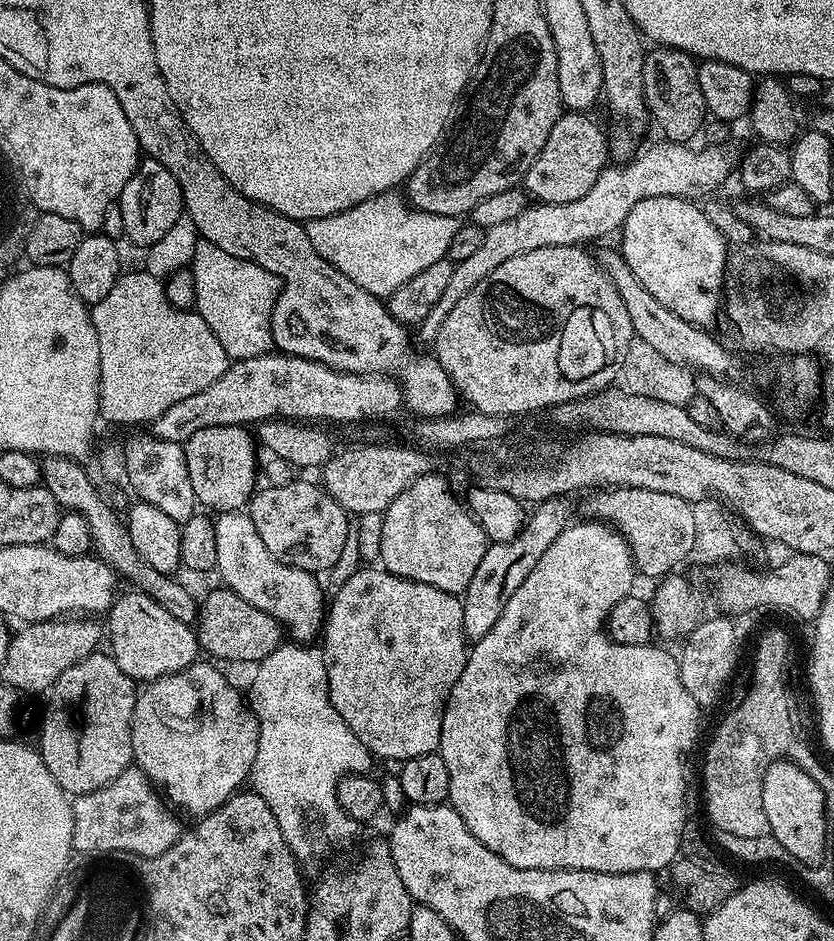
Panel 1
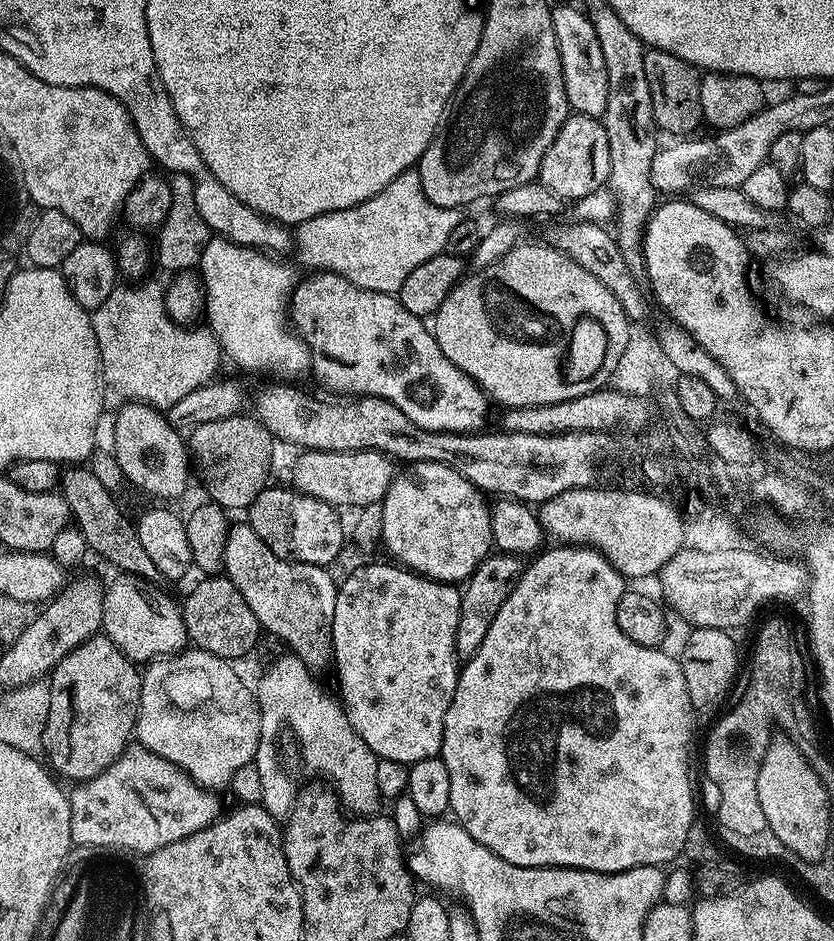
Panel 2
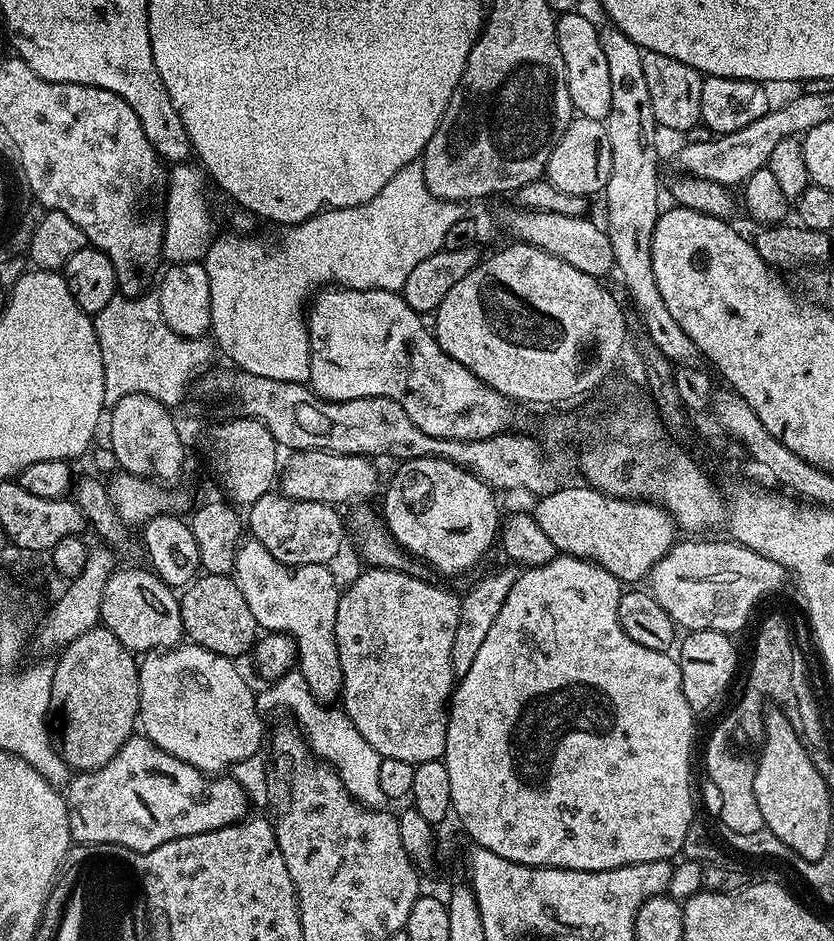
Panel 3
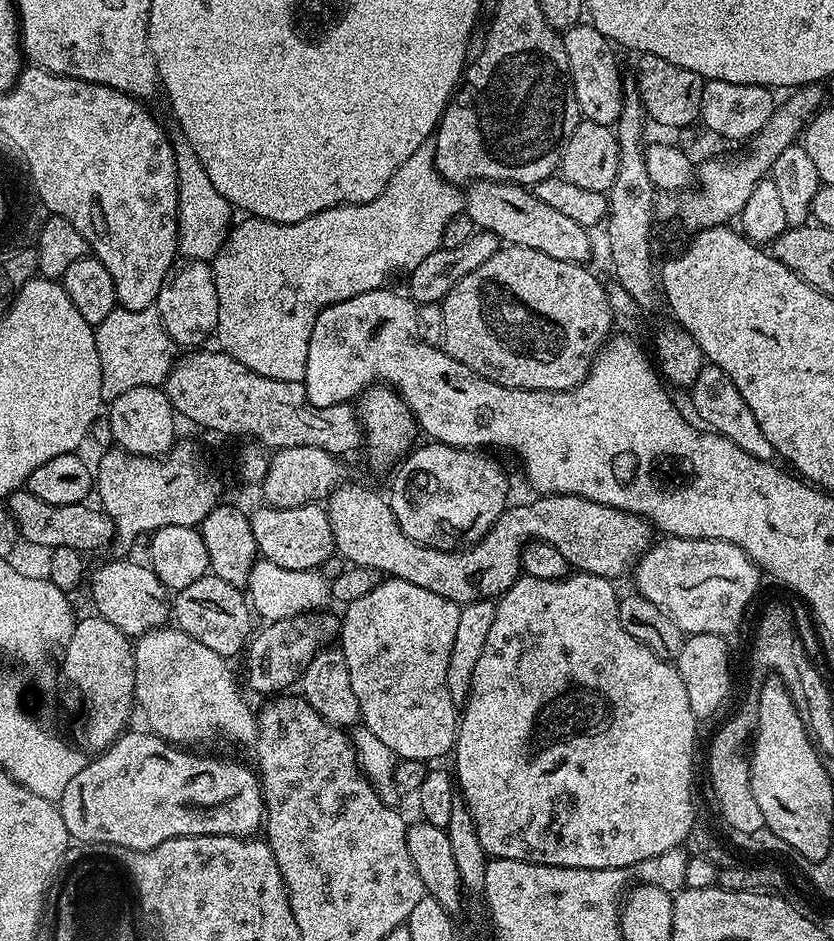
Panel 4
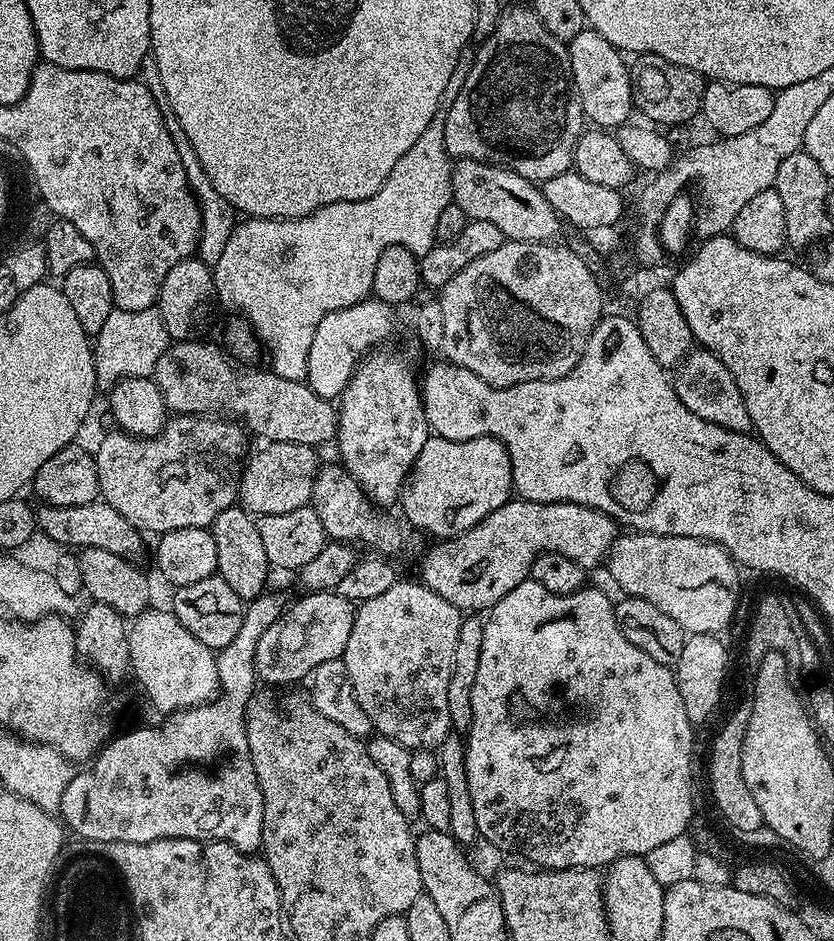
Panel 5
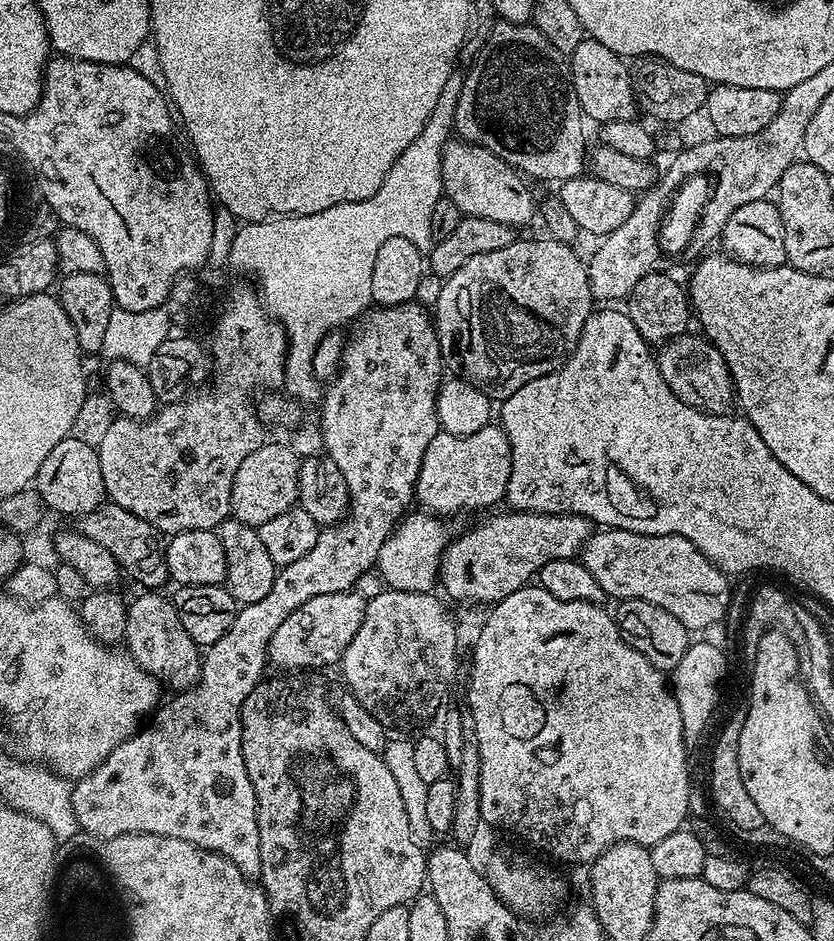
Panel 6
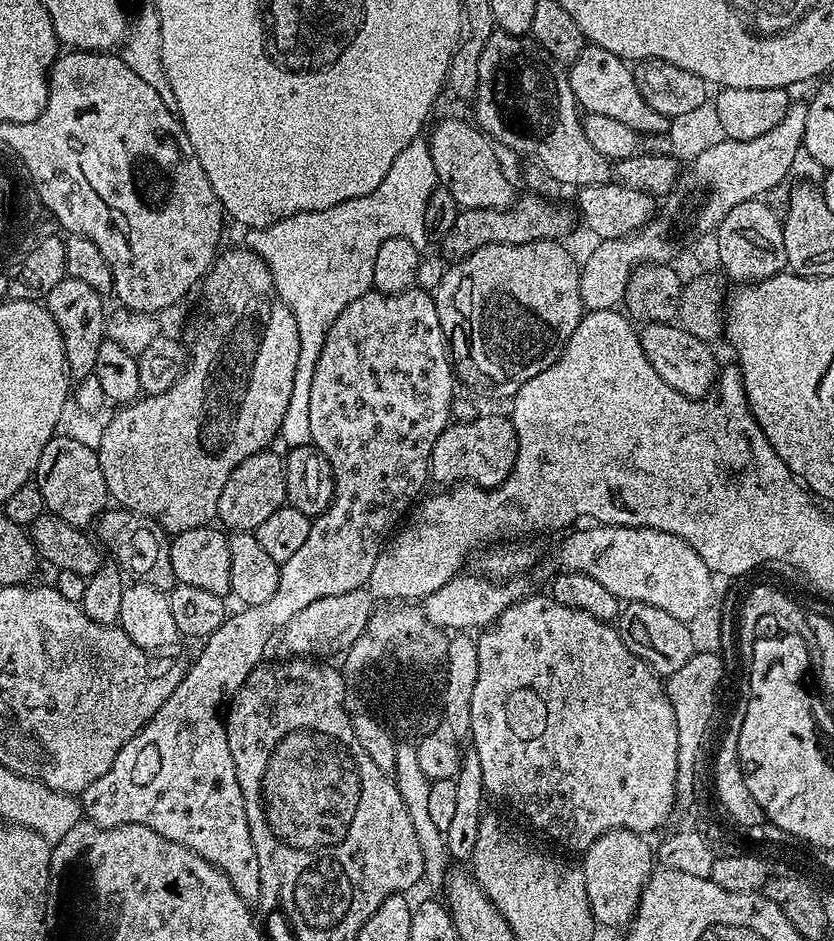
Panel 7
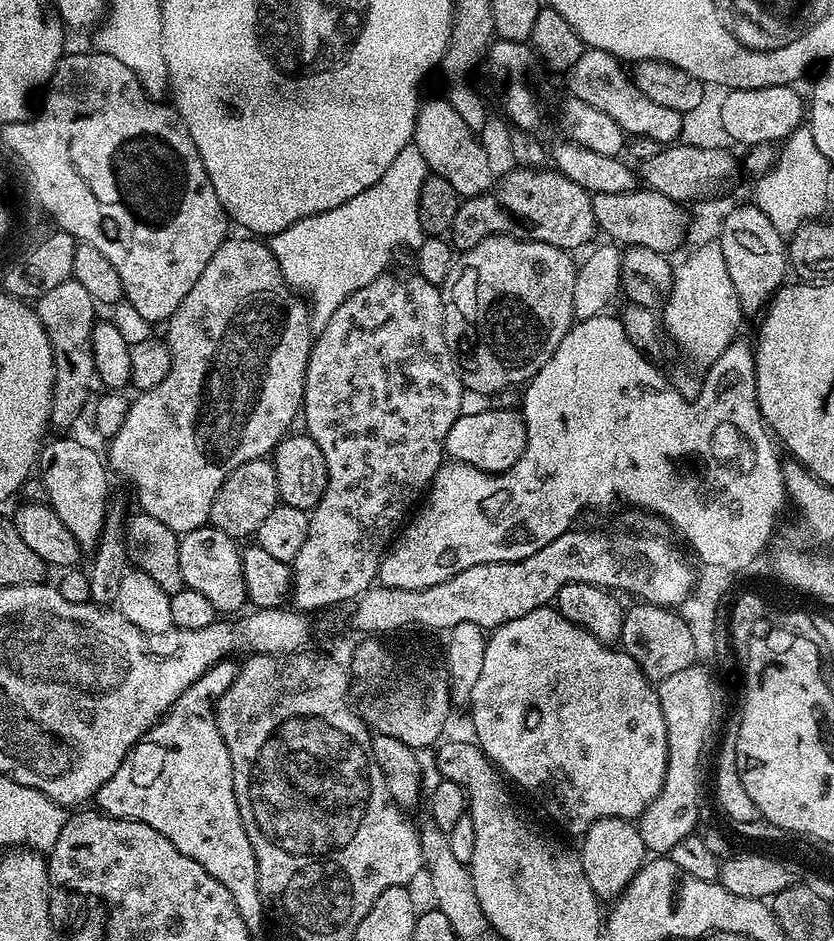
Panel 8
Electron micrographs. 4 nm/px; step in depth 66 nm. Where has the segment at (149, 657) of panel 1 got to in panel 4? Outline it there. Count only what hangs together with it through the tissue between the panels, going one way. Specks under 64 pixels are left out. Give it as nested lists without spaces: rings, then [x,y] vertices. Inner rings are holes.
[[[132,558],[106,560],[105,564],[90,576],[92,604],[96,607],[93,609],[99,616],[118,626],[122,634],[129,638],[165,627],[170,620],[170,596],[151,567],[144,562],[135,564]]]

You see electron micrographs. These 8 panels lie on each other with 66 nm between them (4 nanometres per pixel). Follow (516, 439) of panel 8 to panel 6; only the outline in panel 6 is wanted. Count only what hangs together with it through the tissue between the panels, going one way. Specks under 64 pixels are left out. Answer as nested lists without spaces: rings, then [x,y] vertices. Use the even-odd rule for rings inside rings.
[[[490,422],[482,430],[465,436],[441,430],[430,438],[430,446],[426,446],[422,470],[418,470],[415,499],[419,503],[421,500],[429,513],[441,518],[460,511],[476,512],[507,497],[511,469],[512,451],[503,427]]]

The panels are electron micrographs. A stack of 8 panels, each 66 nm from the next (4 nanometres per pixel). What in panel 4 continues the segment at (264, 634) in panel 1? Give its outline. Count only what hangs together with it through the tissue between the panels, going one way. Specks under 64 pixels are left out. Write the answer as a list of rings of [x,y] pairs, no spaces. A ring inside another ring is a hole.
[[[213,574],[198,578],[198,582],[186,586],[174,596],[175,627],[190,634],[190,638],[198,638],[202,646],[225,658],[233,658],[245,651],[254,632],[252,620],[254,613],[245,593]]]

